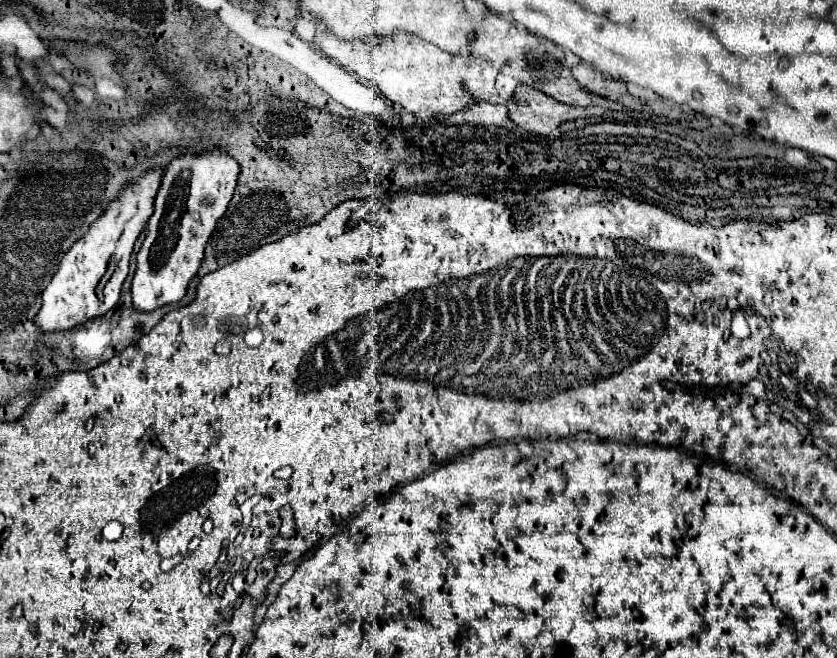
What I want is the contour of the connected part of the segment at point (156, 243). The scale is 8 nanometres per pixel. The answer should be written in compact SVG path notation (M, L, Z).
M221 148L203 150L201 154L183 154L167 166L159 194L155 198L155 212L147 222L147 236L141 244L141 250L137 252L137 272L135 272L135 278L131 284L133 304L137 310L149 312L149 310L179 302L185 296L185 290L187 290L191 278L197 274L197 270L201 266L205 244L207 244L217 220L227 210L227 204L237 186L237 176L239 176L239 164L235 162L235 158L231 158Z

